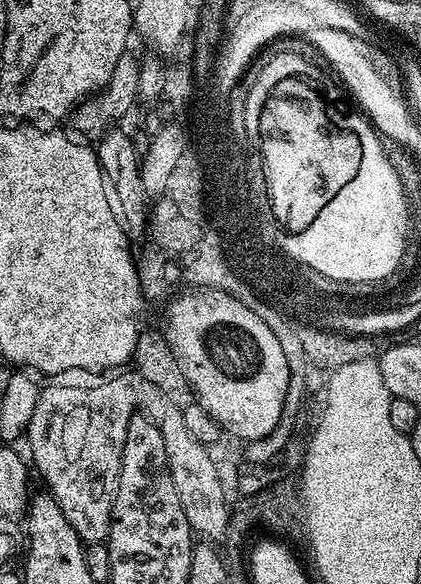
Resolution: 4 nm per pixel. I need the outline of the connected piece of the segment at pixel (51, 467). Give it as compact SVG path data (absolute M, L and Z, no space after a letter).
M72 368L53 375L47 381L50 383L41 387L35 412L24 435L24 442L30 445L28 458L33 469L38 469L39 476L46 481L45 489L50 497L60 504L64 518L86 544L102 544L107 541L129 420L150 398L151 391L141 375L138 372L132 374L131 378L125 378L122 372Z

